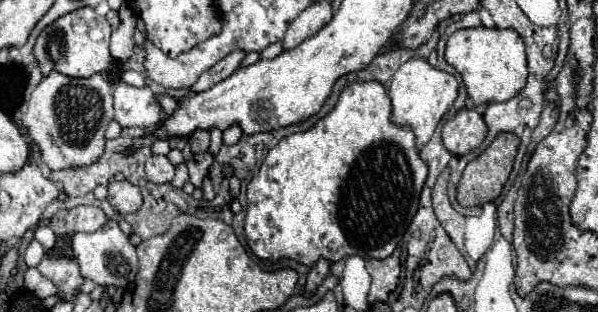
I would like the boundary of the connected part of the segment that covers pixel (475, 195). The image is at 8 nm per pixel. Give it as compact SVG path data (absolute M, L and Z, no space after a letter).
M498 134L492 140L492 144L486 148L486 152L480 154L476 160L472 160L466 166L466 170L458 182L458 196L456 198L458 198L460 206L484 206L486 202L494 202L500 196L500 192L512 172L518 144L520 144L520 140L516 134Z

